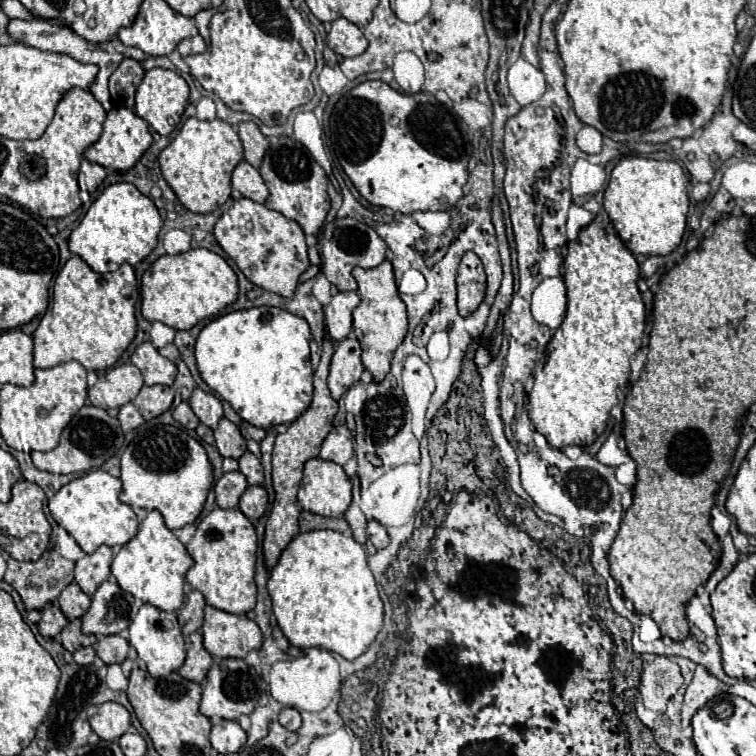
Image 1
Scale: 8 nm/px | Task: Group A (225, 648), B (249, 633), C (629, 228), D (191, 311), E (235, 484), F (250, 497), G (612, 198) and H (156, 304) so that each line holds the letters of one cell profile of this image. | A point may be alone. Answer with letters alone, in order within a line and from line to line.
A B
C G
D H
E
F

